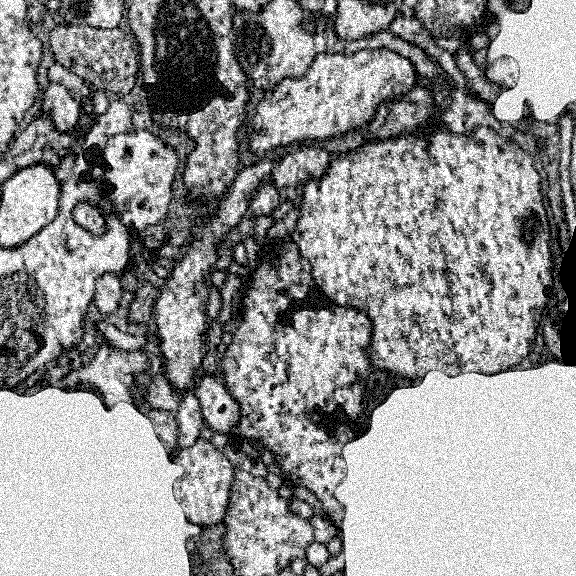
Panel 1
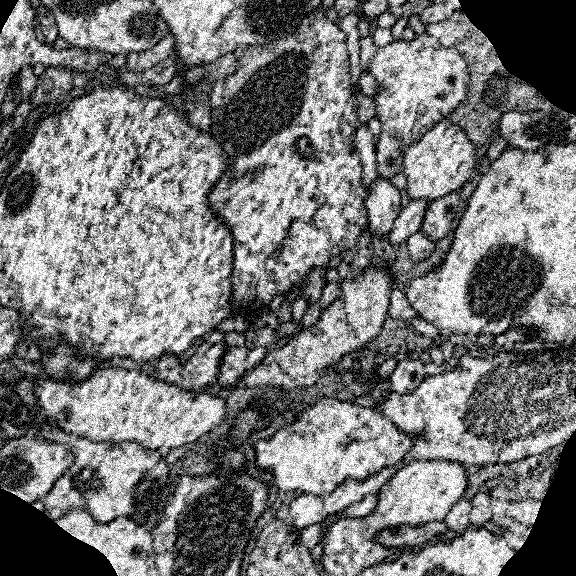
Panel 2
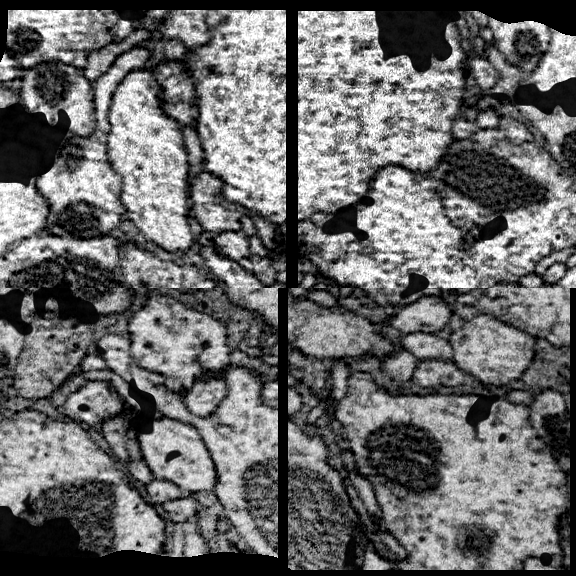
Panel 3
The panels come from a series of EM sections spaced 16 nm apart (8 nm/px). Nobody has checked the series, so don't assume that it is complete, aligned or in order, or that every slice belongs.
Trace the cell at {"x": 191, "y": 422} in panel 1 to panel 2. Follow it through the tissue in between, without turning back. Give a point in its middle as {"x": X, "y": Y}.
{"x": 409, "y": 220}

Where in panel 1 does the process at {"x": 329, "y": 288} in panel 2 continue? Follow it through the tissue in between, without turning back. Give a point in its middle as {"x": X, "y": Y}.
{"x": 214, "y": 308}

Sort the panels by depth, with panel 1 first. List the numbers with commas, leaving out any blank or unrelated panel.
1, 3, 2

